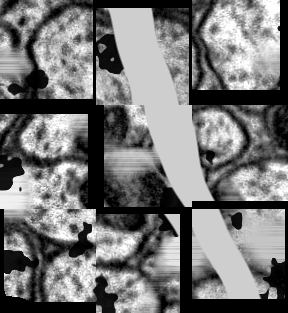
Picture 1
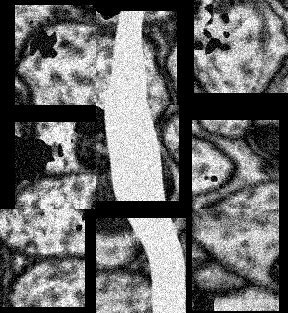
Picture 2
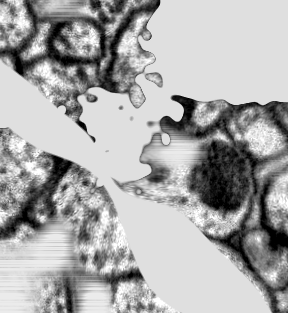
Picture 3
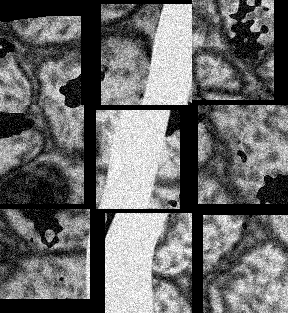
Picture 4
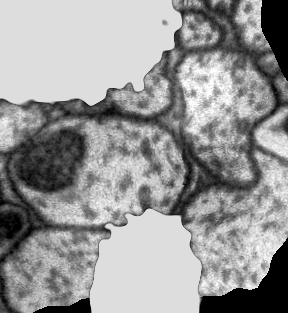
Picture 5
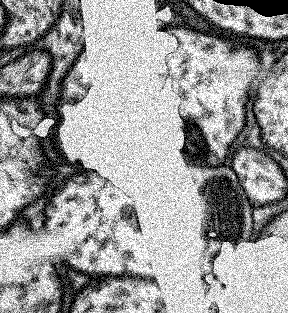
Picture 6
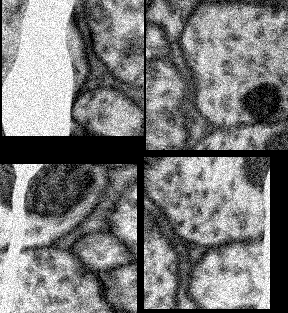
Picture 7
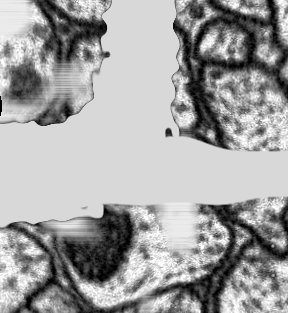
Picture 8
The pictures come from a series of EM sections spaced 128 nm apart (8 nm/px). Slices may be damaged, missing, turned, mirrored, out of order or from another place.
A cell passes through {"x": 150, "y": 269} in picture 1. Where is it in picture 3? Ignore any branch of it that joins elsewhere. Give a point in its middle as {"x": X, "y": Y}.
{"x": 274, "y": 264}

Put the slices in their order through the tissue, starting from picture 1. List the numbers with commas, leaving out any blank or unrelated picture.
1, 2, 6, 7, 8, 3, 4, 5

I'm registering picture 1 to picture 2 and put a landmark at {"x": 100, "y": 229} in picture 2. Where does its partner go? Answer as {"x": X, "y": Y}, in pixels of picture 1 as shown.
{"x": 119, "y": 224}

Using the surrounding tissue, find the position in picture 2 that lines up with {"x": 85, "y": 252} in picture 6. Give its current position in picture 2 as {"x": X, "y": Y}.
{"x": 34, "y": 236}

